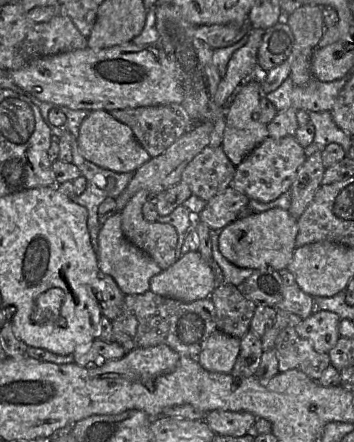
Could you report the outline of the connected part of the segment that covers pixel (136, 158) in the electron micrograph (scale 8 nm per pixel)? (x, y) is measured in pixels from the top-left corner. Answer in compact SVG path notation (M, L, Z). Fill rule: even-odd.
M106 110L90 111L80 125L76 140L79 152L86 160L118 173L133 173L151 159L149 153L135 138L131 128L115 119Z

